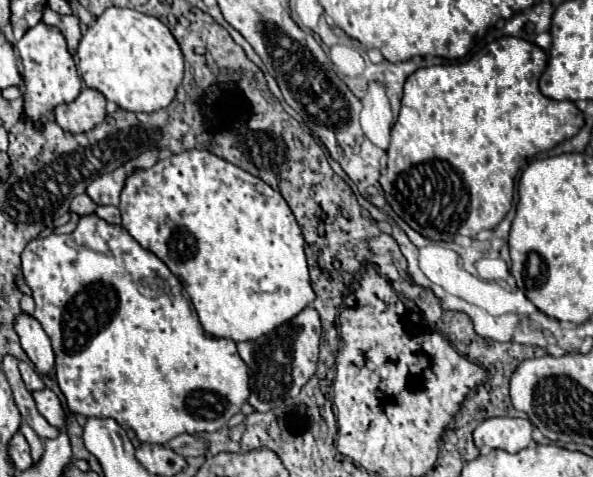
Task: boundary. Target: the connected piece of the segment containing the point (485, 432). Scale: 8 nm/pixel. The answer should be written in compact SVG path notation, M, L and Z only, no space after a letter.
M492 417L482 421L474 431L474 443L478 449L504 449L508 453L518 453L532 445L534 425L520 417Z

